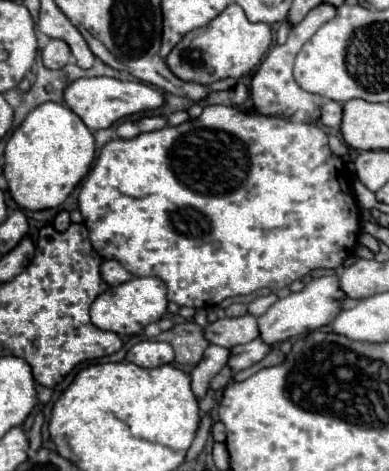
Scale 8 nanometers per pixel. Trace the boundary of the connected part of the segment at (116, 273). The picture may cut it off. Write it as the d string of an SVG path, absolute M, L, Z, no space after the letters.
M104 260L102 262L102 268L100 268L100 274L104 276L104 280L110 284L110 286L118 286L118 284L124 284L132 278L132 274L116 260Z

